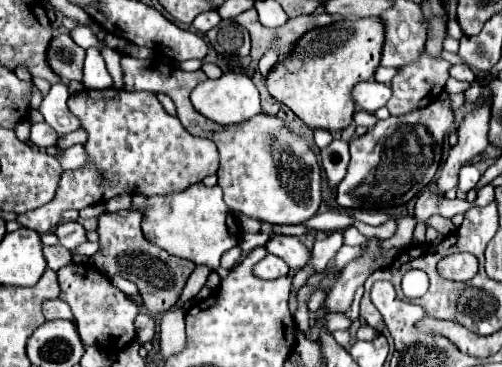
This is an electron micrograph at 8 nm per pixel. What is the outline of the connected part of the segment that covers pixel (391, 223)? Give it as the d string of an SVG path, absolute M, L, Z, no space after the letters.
M354 220L354 224L356 224L356 228L358 228L364 236L378 236L378 238L382 238L382 240L392 238L392 236L396 234L396 228L398 228L396 220L386 220L386 222L380 224L380 226L368 226L368 224L356 222L356 220Z

